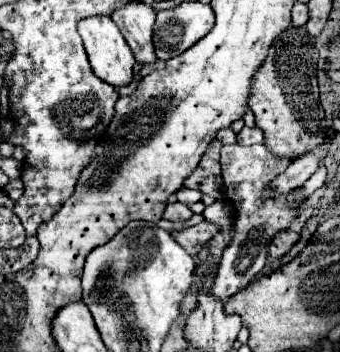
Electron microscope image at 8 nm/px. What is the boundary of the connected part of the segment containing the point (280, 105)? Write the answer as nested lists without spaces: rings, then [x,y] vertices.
[[[289,27],[269,49],[267,59],[251,79],[251,97],[249,97],[249,109],[255,115],[255,123],[265,133],[265,145],[271,153],[295,159],[303,155],[305,151],[313,149],[321,143],[321,131],[323,131],[323,107],[319,103],[319,87],[317,87],[317,59],[319,53],[307,33],[305,27]]]

